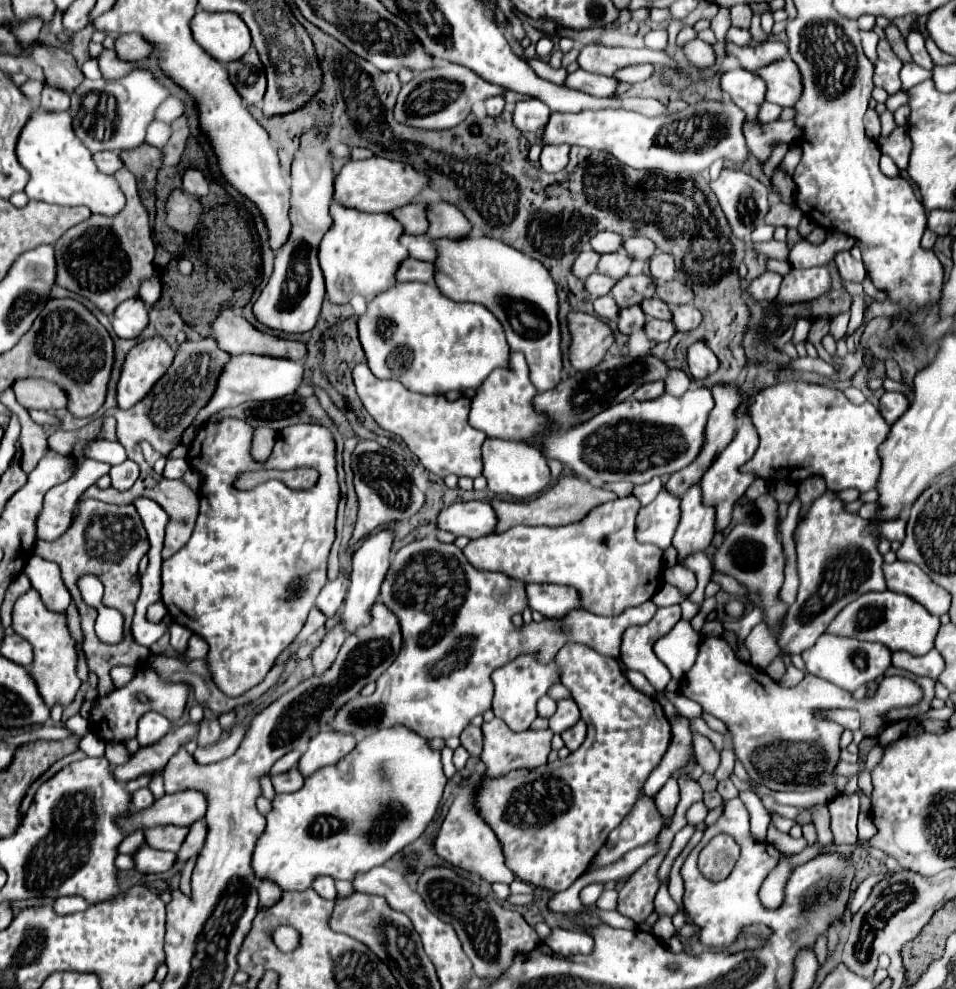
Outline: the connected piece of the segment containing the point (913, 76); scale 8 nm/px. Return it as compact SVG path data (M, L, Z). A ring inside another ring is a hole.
M909 62L909 64L905 64L901 68L901 84L903 84L903 90L909 90L909 88L921 84L927 78L931 78L931 72L929 70L923 70L915 62Z

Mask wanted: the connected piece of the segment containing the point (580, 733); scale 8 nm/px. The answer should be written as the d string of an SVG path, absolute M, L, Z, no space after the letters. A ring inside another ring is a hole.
M577 720L575 726L571 726L569 730L565 730L565 734L561 734L565 746L567 746L571 752L577 750L577 748L583 744L583 740L585 740L585 730L587 730L585 722L583 722L583 720Z

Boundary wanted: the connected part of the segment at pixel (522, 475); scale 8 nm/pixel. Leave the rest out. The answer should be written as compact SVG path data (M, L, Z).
M487 438L483 444L483 476L487 478L487 488L495 494L509 494L513 498L531 498L539 494L551 482L549 466L543 454L525 442L509 442L501 438Z

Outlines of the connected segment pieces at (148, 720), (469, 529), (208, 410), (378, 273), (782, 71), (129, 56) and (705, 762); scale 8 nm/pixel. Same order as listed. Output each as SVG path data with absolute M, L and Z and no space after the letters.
M145 712L141 718L139 718L139 726L137 726L137 742L141 746L149 746L153 742L157 742L161 736L167 734L167 730L171 728L171 722L157 714L157 712Z
M481 500L451 504L443 508L437 516L439 530L447 530L455 536L467 536L471 540L491 534L495 522L497 518L493 508Z
M253 354L231 356L231 360L225 364L225 368L217 380L213 398L209 398L209 402L199 410L197 422L203 424L213 414L217 414L225 408L239 406L243 402L273 400L273 398L293 394L295 388L301 384L301 380L303 380L303 366L299 362L291 362L291 360L283 360L283 358L271 358L271 356L253 356Z
M339 204L331 206L333 226L321 240L317 258L325 274L327 298L335 304L347 304L353 294L377 296L379 292L395 284L393 274L401 260L407 258L407 250L399 246L399 236L403 228L389 214L363 214L357 210L343 208Z
M791 58L763 66L757 70L757 74L767 84L767 102L787 108L795 106L797 98L801 98L801 74Z
M123 34L115 40L115 52L119 58L125 58L125 62L137 62L151 54L151 44L139 34Z
M693 732L693 746L695 746L697 764L701 764L707 774L713 774L719 766L719 752L715 750L713 742L709 738Z

